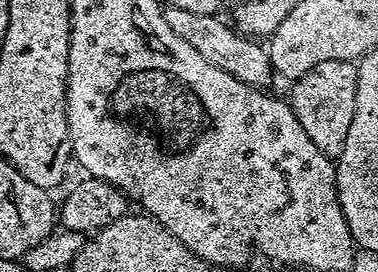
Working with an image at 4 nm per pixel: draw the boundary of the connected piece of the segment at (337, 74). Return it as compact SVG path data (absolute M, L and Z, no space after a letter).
M324 60L324 64L316 64L304 76L293 79L288 101L296 120L300 120L300 128L308 132L308 140L324 152L332 160L336 160L344 152L344 140L348 140L348 128L352 128L352 120L356 116L356 92L358 91L358 67L354 62L344 60Z

